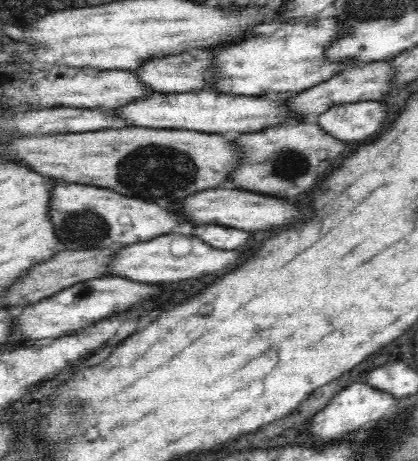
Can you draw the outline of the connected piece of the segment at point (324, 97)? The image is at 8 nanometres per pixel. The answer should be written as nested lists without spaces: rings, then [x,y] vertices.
[[[387,60],[374,61],[371,63],[358,64],[342,70],[337,75],[332,76],[330,80],[317,84],[308,90],[291,94],[286,97],[288,103],[288,111],[296,113],[300,120],[308,118],[310,114],[319,116],[332,106],[338,104],[346,104],[352,102],[362,102],[368,100],[381,101],[392,86],[392,78],[394,78],[394,67]]]

